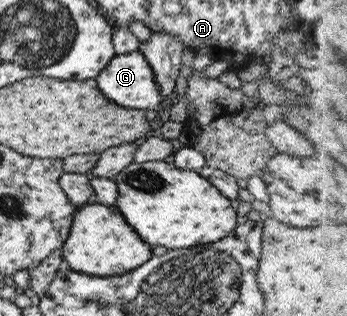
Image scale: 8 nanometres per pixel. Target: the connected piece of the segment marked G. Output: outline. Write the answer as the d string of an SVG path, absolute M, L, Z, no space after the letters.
M139 51L131 53L115 54L112 59L105 65L95 79L99 91L113 103L129 109L142 109L151 111L159 107L161 97L157 86L154 82L152 69L144 59L144 55Z

